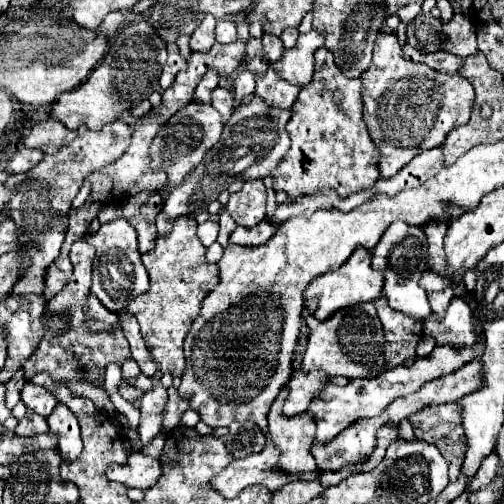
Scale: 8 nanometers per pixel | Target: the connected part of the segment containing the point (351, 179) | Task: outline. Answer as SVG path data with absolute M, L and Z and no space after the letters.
M320 47L314 57L314 77L300 89L292 105L294 115L286 125L292 145L276 167L276 173L272 173L274 189L288 193L290 201L298 201L320 189L334 189L346 199L358 193L360 185L374 185L380 177L376 169L378 153L362 121L362 81L346 77L334 63L330 49Z

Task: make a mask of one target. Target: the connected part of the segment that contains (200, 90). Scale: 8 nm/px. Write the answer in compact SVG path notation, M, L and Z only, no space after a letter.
M208 71L208 73L204 75L204 79L198 83L194 99L196 99L198 103L210 105L210 103L212 103L212 91L218 87L218 83L220 83L220 77L216 77L216 73Z

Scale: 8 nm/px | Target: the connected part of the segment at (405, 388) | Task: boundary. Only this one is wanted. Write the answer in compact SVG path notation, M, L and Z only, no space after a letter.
M476 323L476 331L480 333L480 345L476 345L476 349L462 349L460 353L456 353L456 349L448 349L448 347L436 347L428 357L416 357L412 365L398 365L390 371L386 371L380 377L374 377L372 381L368 379L352 379L346 387L336 387L336 385L328 385L320 397L316 397L308 411L314 417L316 423L316 435L314 435L314 445L326 445L330 443L340 431L344 431L348 425L352 425L358 419L368 419L368 417L378 417L384 409L384 405L390 405L396 397L404 397L416 389L420 389L426 381L432 381L436 377L442 377L444 373L452 373L456 369L460 369L460 365L466 365L470 359L482 357L484 353L484 341L482 341L482 329Z

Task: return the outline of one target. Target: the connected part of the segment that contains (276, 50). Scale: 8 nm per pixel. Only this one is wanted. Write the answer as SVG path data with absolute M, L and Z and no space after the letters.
M264 35L264 37L262 37L262 41L264 41L264 51L266 51L266 57L268 57L272 63L274 63L274 61L278 61L278 59L282 57L282 53L284 53L284 45L282 45L280 37Z

